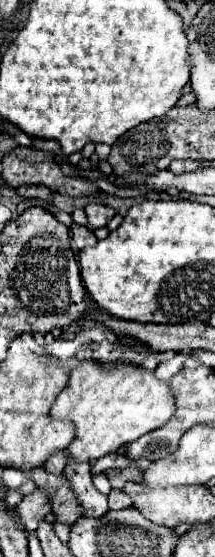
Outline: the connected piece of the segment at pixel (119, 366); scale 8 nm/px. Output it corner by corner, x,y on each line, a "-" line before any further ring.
85,360
73,368
67,388
57,396
51,408
53,418
75,422
77,436
67,450
69,450
69,456
79,462
93,462
109,452
119,450
121,446
137,440
139,436
161,428
163,424
167,424
167,420
173,414
175,414
175,398
171,396
171,386
163,380
157,380
155,372
149,372
129,362
115,362
107,366
107,364
99,364
93,360

